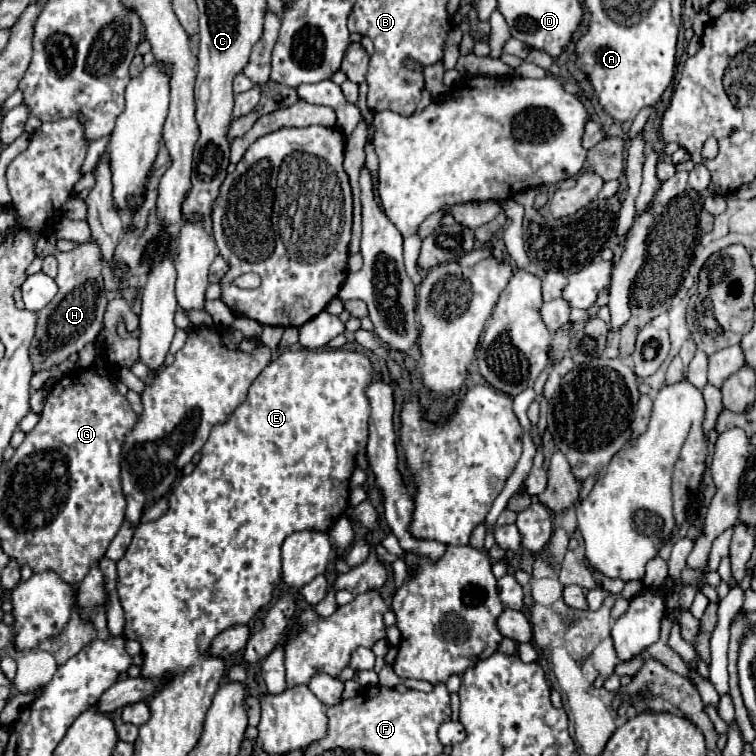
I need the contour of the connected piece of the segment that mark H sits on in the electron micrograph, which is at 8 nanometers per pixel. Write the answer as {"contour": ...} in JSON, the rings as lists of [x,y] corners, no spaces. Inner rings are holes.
{"contour":[[[41,235],[34,250],[40,258],[53,255],[59,260],[59,274],[55,276],[55,284],[59,286],[59,290],[55,298],[37,312],[35,338],[29,348],[33,372],[41,372],[59,366],[71,354],[81,352],[85,344],[95,342],[97,334],[103,328],[107,298],[105,298],[105,288],[101,278],[101,248],[95,242],[79,244],[71,252],[57,252],[55,237]]]}

